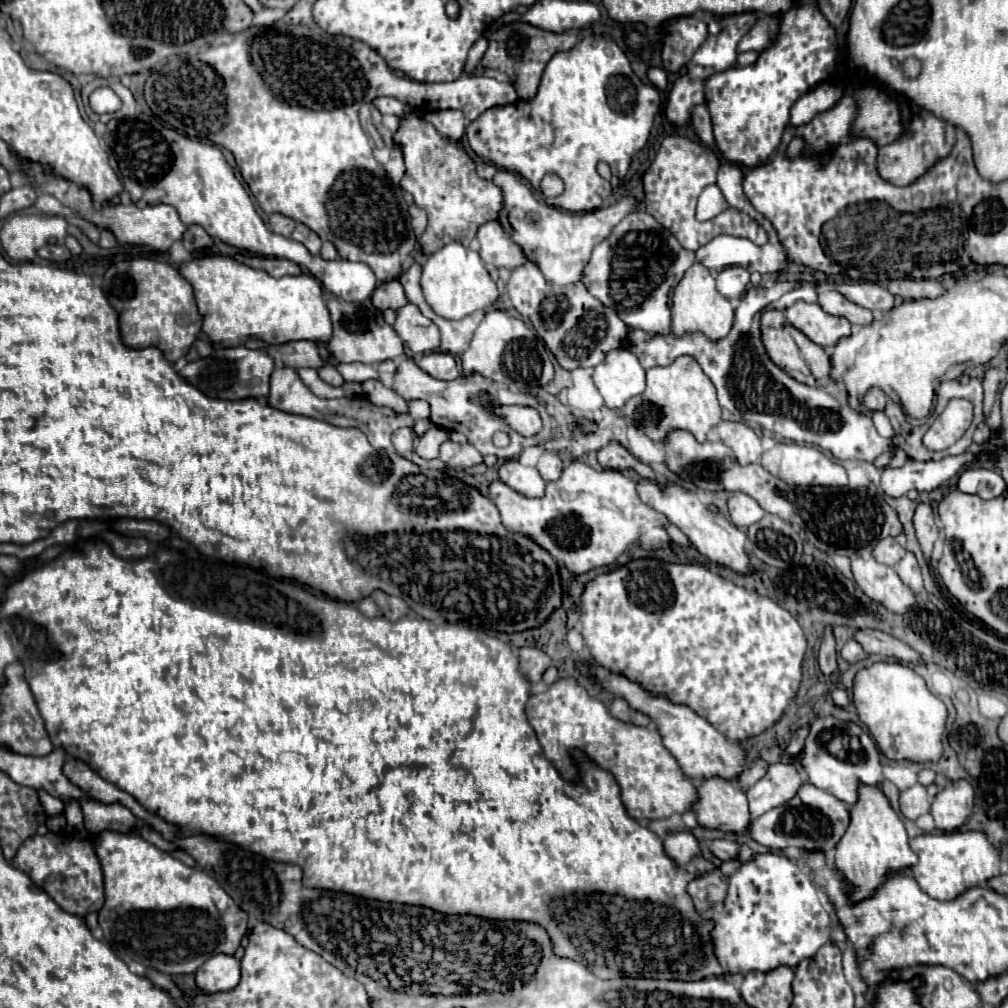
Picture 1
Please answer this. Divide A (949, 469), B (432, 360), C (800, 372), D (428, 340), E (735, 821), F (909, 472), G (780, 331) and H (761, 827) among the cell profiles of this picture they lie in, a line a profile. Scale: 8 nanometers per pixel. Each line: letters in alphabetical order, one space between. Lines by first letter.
A F
B
C G
D
E
H

